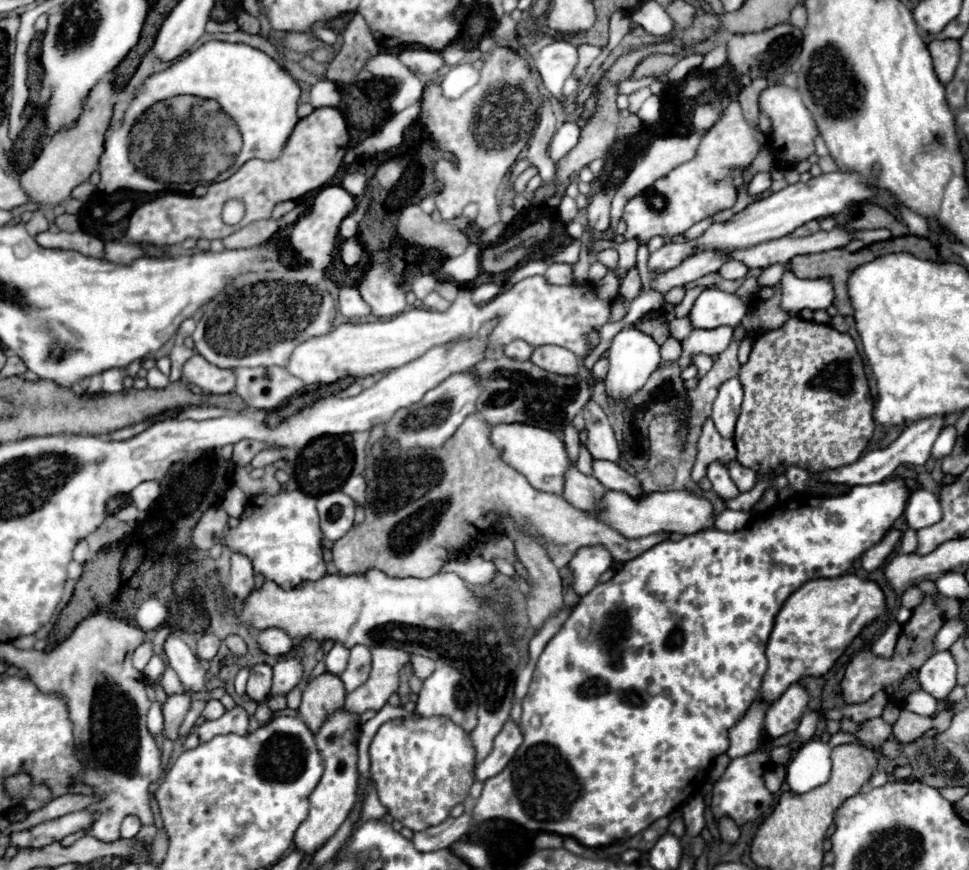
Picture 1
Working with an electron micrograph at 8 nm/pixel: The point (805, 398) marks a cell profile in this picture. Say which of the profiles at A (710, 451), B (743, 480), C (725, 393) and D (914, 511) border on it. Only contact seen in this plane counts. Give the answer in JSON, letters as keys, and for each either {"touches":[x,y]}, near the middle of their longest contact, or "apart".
{"A":{"touches":[735,449]},"B":{"touches":[748,467]},"C":{"touches":[740,406]},"D":"apart"}

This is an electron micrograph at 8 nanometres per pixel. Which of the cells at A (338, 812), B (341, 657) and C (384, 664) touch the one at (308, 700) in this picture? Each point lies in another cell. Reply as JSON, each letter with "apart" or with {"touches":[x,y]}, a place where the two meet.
{"A":{"touches":[327,719]},"B":{"touches":[332,674]},"C":{"touches":[344,700]}}

